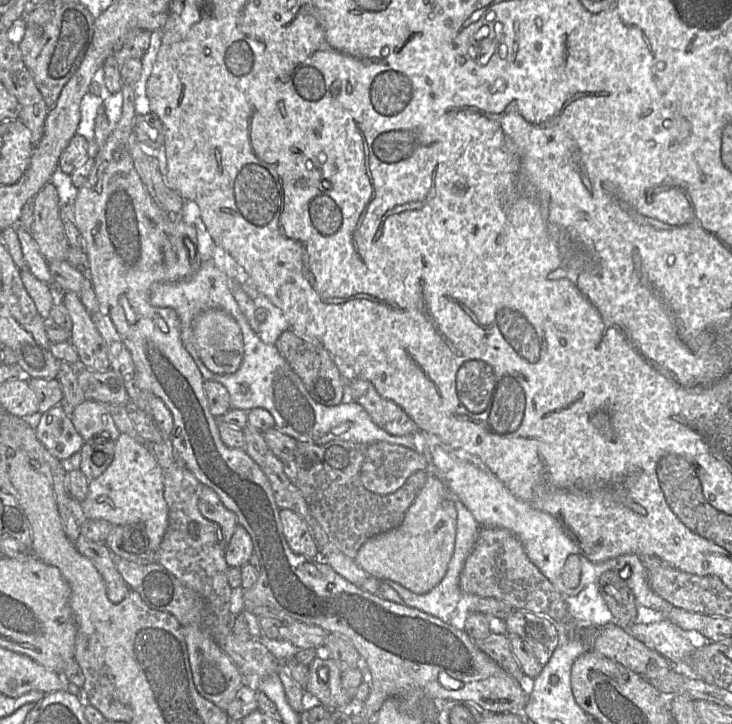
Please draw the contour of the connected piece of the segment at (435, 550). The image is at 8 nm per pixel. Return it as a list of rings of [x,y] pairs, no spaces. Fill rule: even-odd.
[[[429,475],[422,490],[405,514],[403,522],[396,528],[368,539],[358,550],[354,559],[364,571],[380,581],[392,580],[416,594],[432,590],[445,576],[452,558],[457,530],[457,511],[453,495],[439,475]]]

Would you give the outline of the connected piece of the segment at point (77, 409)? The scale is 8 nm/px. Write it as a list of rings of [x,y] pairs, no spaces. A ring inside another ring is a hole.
[[[86,399],[70,409],[70,417],[75,429],[85,441],[102,435],[107,440],[116,441],[121,434],[109,411],[109,405]]]

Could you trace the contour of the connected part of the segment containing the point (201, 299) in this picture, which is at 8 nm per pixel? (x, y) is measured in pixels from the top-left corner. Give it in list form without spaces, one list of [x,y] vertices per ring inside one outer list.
[[[213,260],[201,262],[199,270],[190,278],[178,282],[164,282],[156,283],[153,285],[150,291],[149,301],[152,306],[159,308],[173,308],[180,319],[181,340],[195,361],[199,371],[201,372],[204,381],[215,381],[215,375],[211,372],[201,361],[193,336],[193,321],[197,315],[201,312],[209,309],[219,309],[230,314],[239,324],[240,321],[237,318],[237,312],[242,316],[242,312],[228,287],[228,276],[225,272],[218,269]]]

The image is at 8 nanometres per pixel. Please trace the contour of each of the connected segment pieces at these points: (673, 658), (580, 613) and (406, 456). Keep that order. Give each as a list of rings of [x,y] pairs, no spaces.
[[[668,619],[650,624],[633,624],[624,630],[671,663],[685,663],[697,646],[708,641],[698,632],[687,632]]]
[[[590,583],[578,596],[563,596],[571,619],[578,627],[597,628],[611,624],[613,616],[601,596],[599,583]]]
[[[388,442],[369,444],[360,480],[369,491],[387,495],[396,492],[417,471],[425,471],[427,460],[419,452]]]

